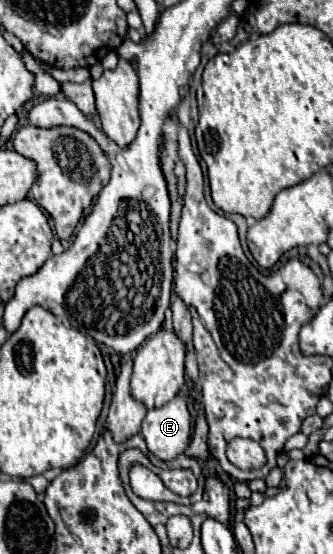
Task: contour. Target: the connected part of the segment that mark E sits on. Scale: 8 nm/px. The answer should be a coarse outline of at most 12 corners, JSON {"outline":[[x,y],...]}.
{"outline":[[185,396],[147,410],[149,452],[173,460],[191,438]]}

